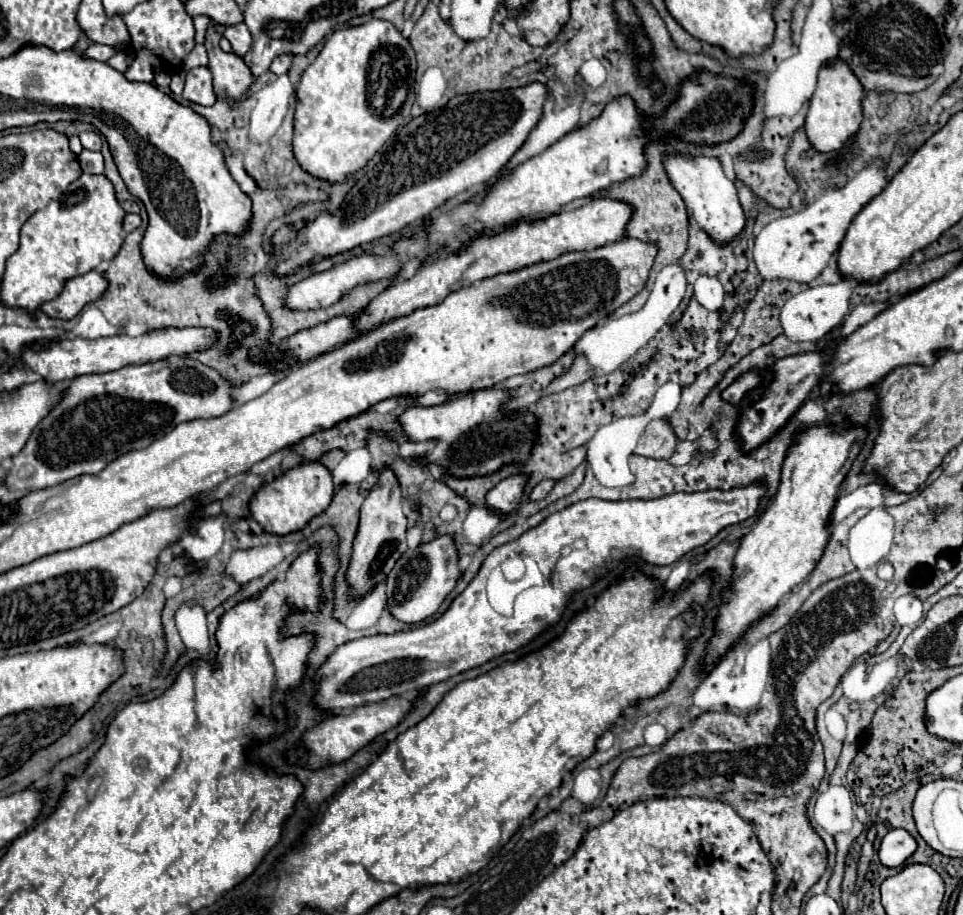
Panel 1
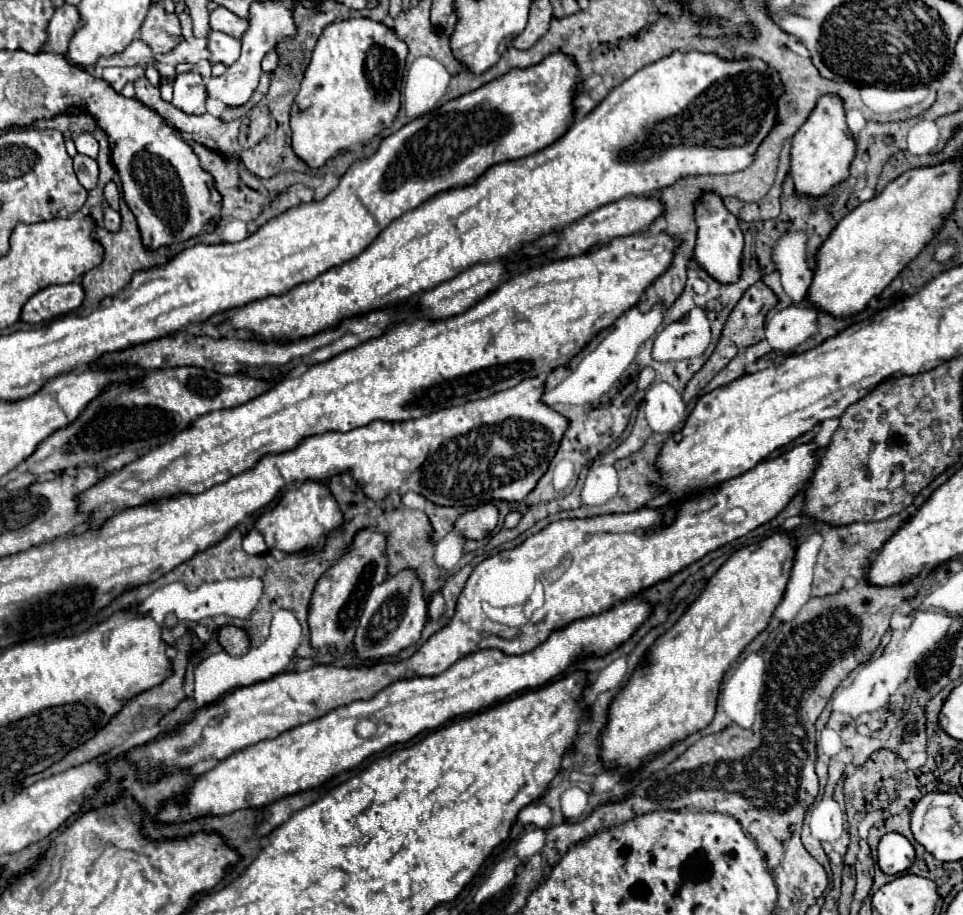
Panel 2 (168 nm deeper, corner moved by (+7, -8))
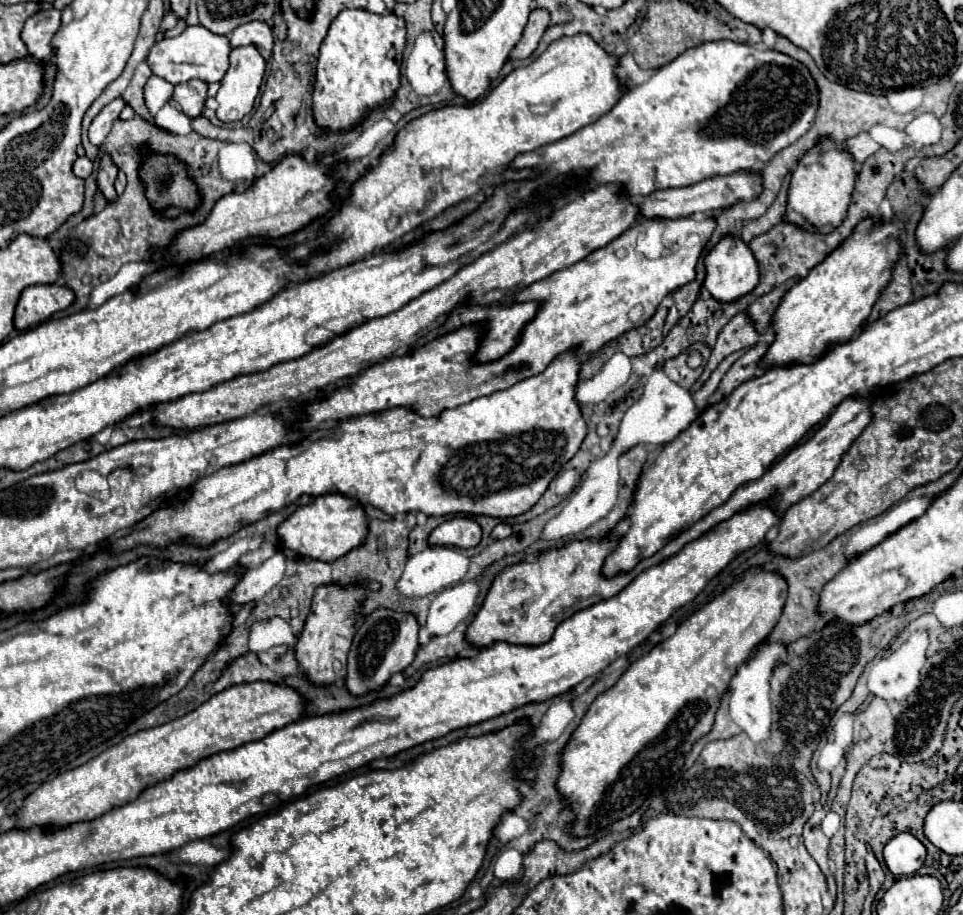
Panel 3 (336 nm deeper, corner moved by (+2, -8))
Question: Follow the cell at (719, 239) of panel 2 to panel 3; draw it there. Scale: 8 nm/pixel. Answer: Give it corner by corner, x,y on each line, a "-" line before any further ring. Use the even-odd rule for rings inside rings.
724,237
708,255
706,255
706,281
704,287
718,303
734,303
736,299
748,295
758,285
758,263
748,249
748,245
738,237

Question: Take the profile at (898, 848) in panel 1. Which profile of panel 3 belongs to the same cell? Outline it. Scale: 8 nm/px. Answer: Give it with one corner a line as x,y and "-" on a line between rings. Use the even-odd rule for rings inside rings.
898,833
884,847
884,861
894,875
916,873
926,859
926,847
912,833

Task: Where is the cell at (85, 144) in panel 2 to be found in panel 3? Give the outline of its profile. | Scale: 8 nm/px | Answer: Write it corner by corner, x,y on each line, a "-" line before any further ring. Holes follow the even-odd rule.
118,97
118,99
114,99
112,103
108,103
96,117
94,117
94,121
92,121
92,125
90,125
90,129
88,129
88,137
90,137
90,141
94,143
94,145
100,145
104,139
106,139
106,135
110,133
110,127
112,127
112,123
118,119
118,115
120,115
120,111
124,109
124,101
122,101
122,97

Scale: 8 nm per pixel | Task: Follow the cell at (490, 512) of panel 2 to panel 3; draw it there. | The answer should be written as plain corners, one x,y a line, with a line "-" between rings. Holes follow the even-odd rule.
454,517
432,529
428,543
430,545
442,545
442,547
476,547
480,543
482,529
476,521
470,517

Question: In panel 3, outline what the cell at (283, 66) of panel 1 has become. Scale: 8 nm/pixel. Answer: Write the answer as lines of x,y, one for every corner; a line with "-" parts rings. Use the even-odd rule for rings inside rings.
250,21
250,23
244,23
244,25
240,25
238,29
232,31
230,45
232,47
254,45
260,51
260,55
268,61
270,55
272,55
274,37
272,37
272,31
270,31
270,27
266,23
262,23
262,21

